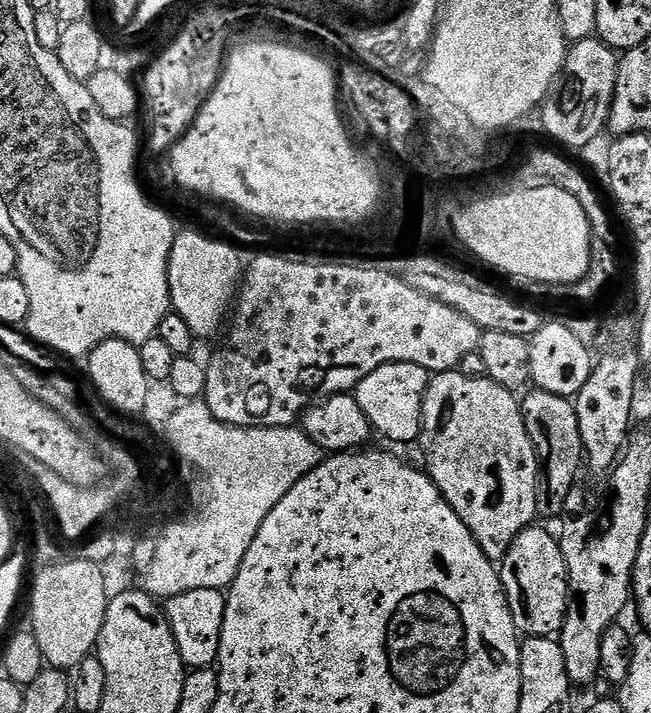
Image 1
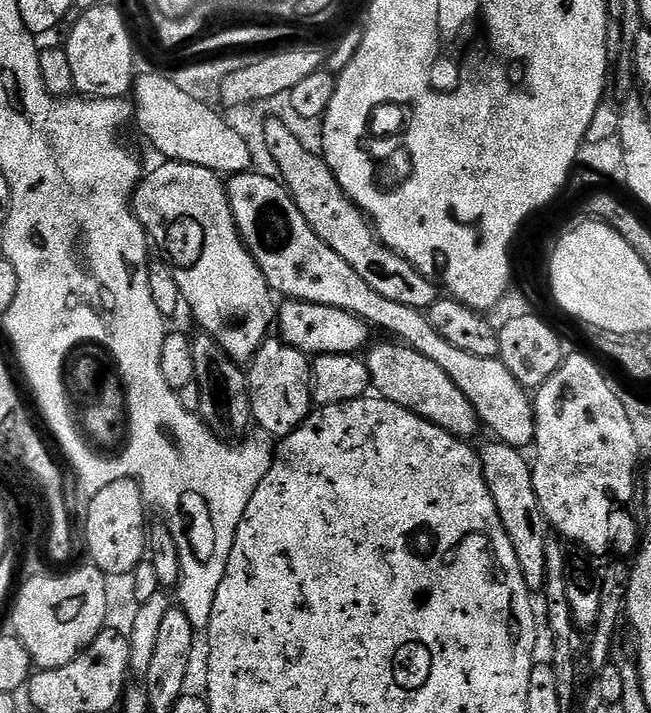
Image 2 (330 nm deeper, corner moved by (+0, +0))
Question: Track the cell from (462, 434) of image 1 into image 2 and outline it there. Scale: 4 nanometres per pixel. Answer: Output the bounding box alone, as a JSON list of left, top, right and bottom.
[366,342,481,438]

